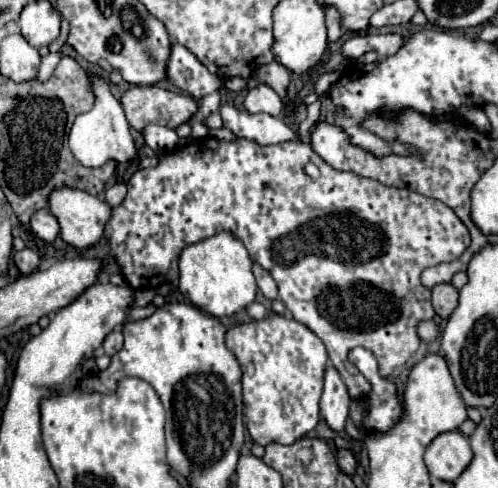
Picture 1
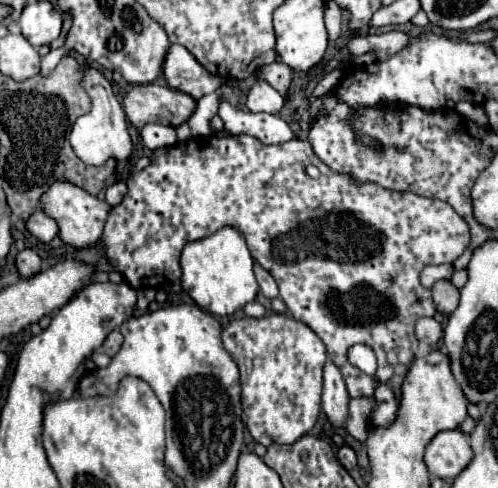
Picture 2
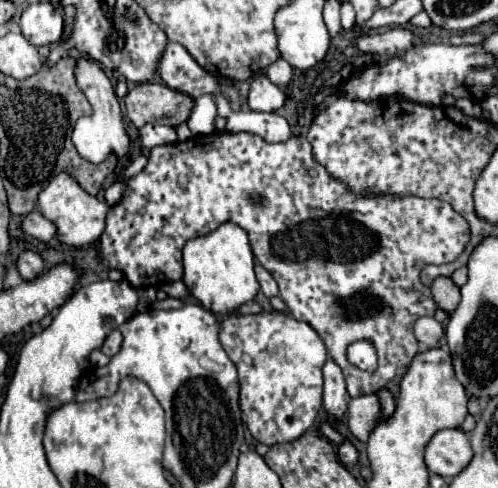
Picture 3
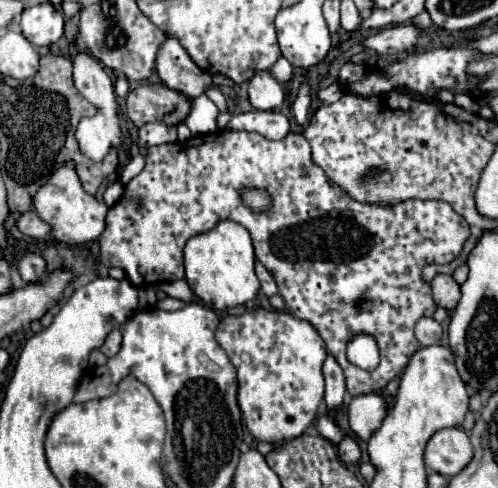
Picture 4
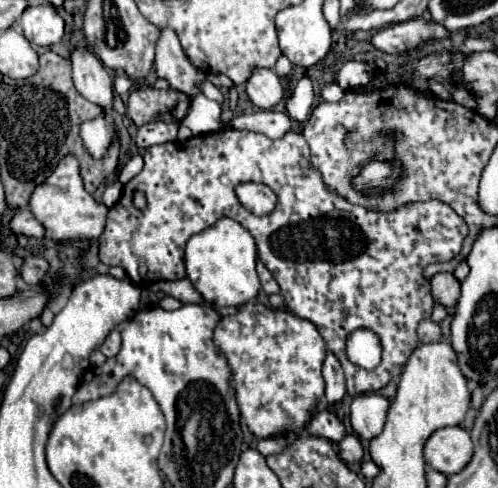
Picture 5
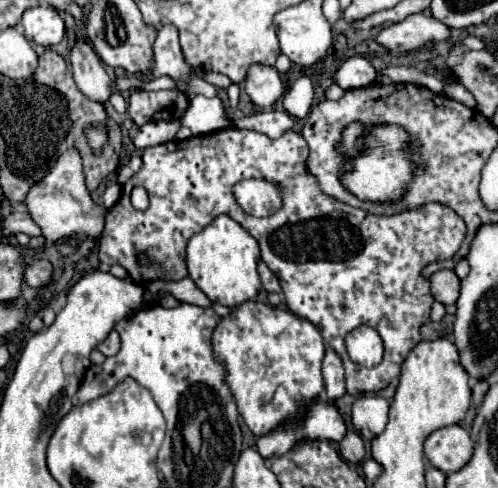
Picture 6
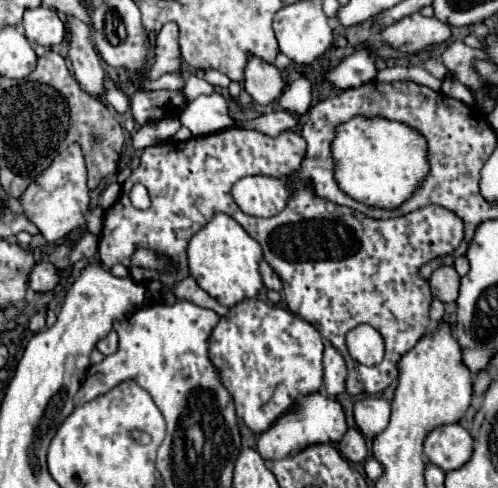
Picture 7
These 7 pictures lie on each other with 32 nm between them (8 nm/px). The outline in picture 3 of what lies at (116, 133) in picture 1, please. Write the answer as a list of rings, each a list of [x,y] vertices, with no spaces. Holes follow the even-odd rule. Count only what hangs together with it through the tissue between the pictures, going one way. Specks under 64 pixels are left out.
[[[82,56],[82,58],[76,60],[76,84],[84,92],[84,96],[88,98],[92,108],[94,108],[92,116],[80,118],[76,122],[76,126],[74,126],[72,142],[74,142],[76,150],[78,150],[78,154],[82,158],[86,158],[88,162],[92,162],[92,164],[104,162],[110,152],[114,152],[116,156],[128,154],[130,140],[128,140],[126,128],[122,124],[122,108],[118,104],[118,98],[114,94],[114,86],[110,82],[110,78],[104,74],[104,70],[94,60]]]

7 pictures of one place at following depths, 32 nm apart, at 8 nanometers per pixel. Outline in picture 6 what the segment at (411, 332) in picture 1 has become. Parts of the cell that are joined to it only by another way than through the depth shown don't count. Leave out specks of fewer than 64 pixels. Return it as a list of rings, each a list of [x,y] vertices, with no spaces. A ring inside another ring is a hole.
[[[234,126],[214,134],[194,136],[182,142],[170,140],[146,148],[142,154],[142,168],[122,186],[120,200],[106,214],[106,226],[98,238],[100,262],[106,266],[124,266],[136,284],[148,284],[152,280],[182,280],[188,276],[186,244],[190,236],[208,226],[218,214],[228,214],[256,238],[262,260],[280,280],[290,312],[312,322],[320,330],[326,344],[342,358],[346,368],[346,392],[352,396],[376,394],[394,378],[398,378],[400,362],[422,338],[420,328],[430,324],[430,306],[434,298],[430,294],[430,282],[420,274],[422,268],[434,260],[446,260],[454,256],[466,236],[466,224],[454,210],[436,202],[418,206],[398,216],[372,216],[364,210],[356,210],[326,196],[318,188],[316,178],[306,172],[306,158],[308,144],[302,134],[288,130],[280,138],[268,138],[260,132],[240,130]],[[244,178],[266,178],[284,188],[284,206],[268,218],[254,218],[246,214],[232,196],[232,186]],[[140,184],[148,190],[150,198],[150,208],[144,212],[130,204],[130,192]],[[138,252],[146,252],[154,264],[136,264]],[[360,324],[372,326],[382,336],[384,360],[378,364],[378,368],[364,368],[352,362],[346,352],[344,338]]]

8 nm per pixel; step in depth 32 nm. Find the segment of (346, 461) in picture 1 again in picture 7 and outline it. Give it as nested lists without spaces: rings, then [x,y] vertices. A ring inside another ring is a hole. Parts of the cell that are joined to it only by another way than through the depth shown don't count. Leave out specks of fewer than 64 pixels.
[[[348,428],[344,438],[340,440],[338,448],[340,448],[342,456],[348,458],[350,462],[362,462],[366,458],[366,454],[368,454],[364,436],[362,436],[362,432],[358,428]]]

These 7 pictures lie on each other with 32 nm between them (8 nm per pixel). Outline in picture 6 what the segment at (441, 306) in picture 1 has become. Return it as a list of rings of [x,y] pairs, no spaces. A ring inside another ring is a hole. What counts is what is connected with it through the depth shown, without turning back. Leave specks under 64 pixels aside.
[[[438,270],[430,278],[432,296],[442,304],[454,304],[460,294],[460,278],[454,270]]]

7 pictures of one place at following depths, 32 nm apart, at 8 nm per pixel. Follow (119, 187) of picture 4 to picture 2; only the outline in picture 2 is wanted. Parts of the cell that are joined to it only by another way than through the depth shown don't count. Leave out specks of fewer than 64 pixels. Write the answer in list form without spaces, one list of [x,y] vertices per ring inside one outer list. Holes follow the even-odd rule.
[[[114,182],[110,188],[106,188],[106,202],[110,206],[116,206],[124,198],[124,194],[126,194],[126,184],[124,182]]]

